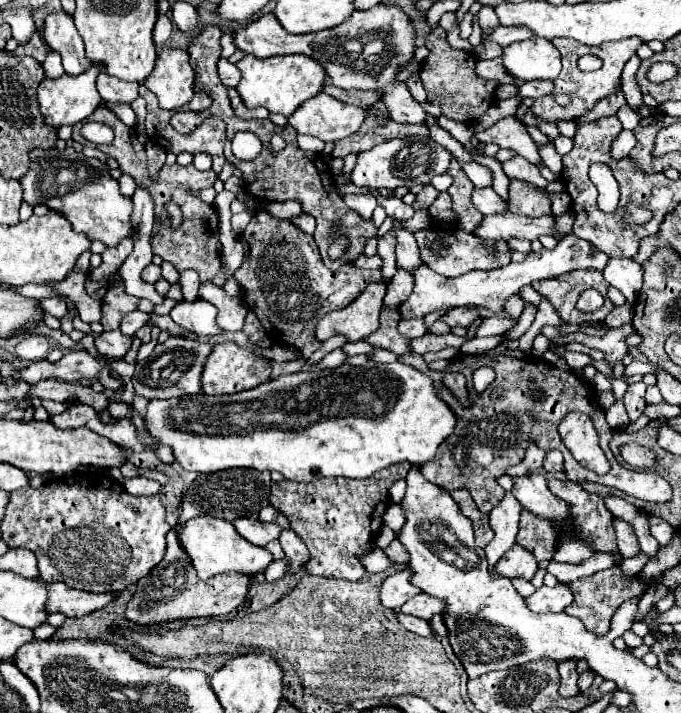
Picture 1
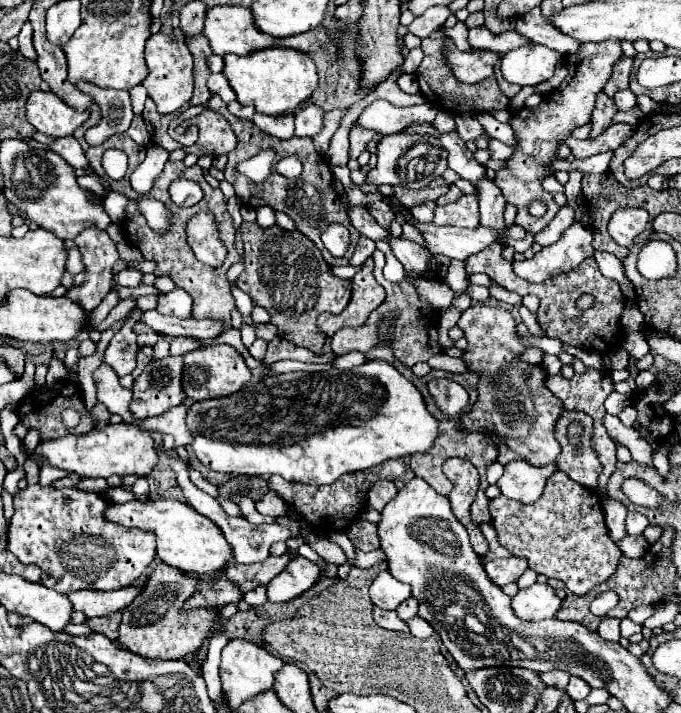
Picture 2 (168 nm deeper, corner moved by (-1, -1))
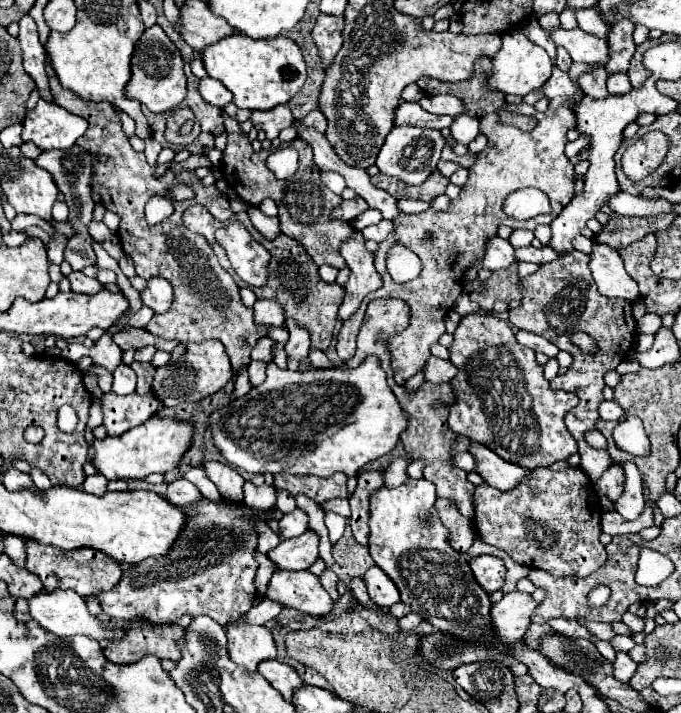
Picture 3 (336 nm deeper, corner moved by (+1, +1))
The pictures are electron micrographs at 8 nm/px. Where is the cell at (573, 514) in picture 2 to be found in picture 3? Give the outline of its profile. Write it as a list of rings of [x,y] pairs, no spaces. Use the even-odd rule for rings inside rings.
[[[566,460],[554,462],[548,468],[532,470],[514,490],[500,492],[488,484],[480,484],[474,490],[474,530],[478,538],[486,544],[492,544],[504,550],[512,560],[528,566],[550,572],[554,578],[578,576],[584,578],[592,574],[606,562],[604,546],[600,544],[600,500],[594,484],[580,466],[570,466]]]

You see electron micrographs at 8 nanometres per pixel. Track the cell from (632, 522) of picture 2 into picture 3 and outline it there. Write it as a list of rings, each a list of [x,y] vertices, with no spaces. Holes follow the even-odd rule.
[[[626,462],[624,464],[624,476],[626,476],[626,484],[624,484],[624,492],[622,496],[614,502],[616,512],[620,512],[626,520],[634,520],[636,516],[640,516],[640,512],[644,510],[644,494],[642,494],[642,474],[636,468],[634,462]]]

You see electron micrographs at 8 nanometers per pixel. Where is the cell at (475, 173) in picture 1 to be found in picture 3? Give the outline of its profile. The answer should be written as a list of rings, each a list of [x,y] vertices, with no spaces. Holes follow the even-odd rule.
[[[394,126],[390,134],[386,136],[384,146],[380,148],[380,154],[376,158],[376,166],[382,174],[402,178],[410,186],[418,186],[424,182],[434,170],[440,160],[440,152],[444,146],[444,136],[434,128],[422,128],[422,126]]]

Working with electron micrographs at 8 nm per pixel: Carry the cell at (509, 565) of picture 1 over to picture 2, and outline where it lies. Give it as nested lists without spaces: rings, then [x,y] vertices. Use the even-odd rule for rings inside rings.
[[[496,558],[484,564],[488,578],[498,584],[498,586],[506,586],[506,584],[514,584],[518,582],[518,578],[524,574],[524,570],[528,568],[528,560],[524,558]]]

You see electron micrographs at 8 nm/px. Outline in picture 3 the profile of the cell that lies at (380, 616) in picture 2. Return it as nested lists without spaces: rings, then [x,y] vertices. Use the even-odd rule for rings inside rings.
[[[354,578],[354,580],[350,582],[350,590],[352,590],[352,594],[358,598],[358,602],[360,602],[360,604],[364,604],[366,608],[378,608],[378,606],[374,606],[374,604],[370,602],[370,598],[368,598],[368,592],[366,592],[366,586],[364,586],[364,580],[362,580],[362,578]]]

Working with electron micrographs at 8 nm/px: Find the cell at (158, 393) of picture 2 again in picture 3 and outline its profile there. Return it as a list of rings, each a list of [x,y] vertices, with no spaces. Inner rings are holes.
[[[106,392],[102,394],[100,404],[104,414],[102,426],[106,430],[106,436],[118,436],[134,426],[144,424],[160,408],[160,400],[156,400],[152,392],[148,396],[116,396],[112,392]]]

